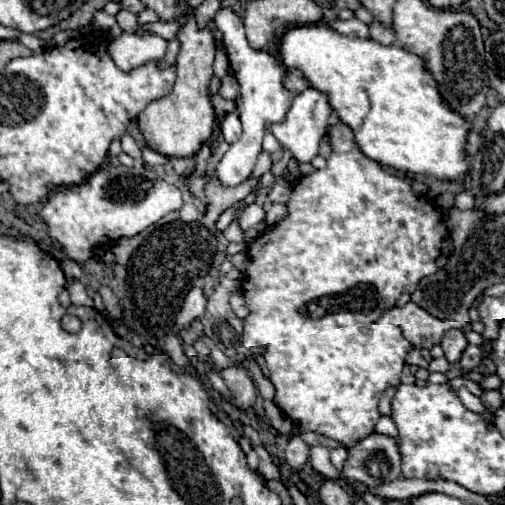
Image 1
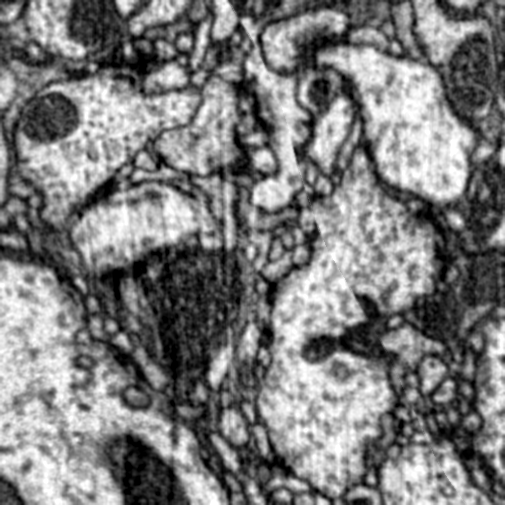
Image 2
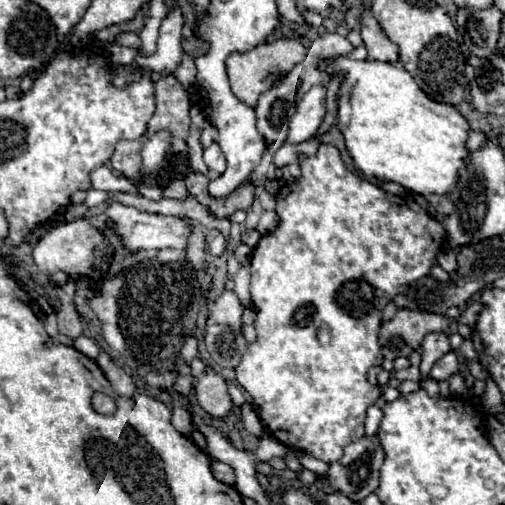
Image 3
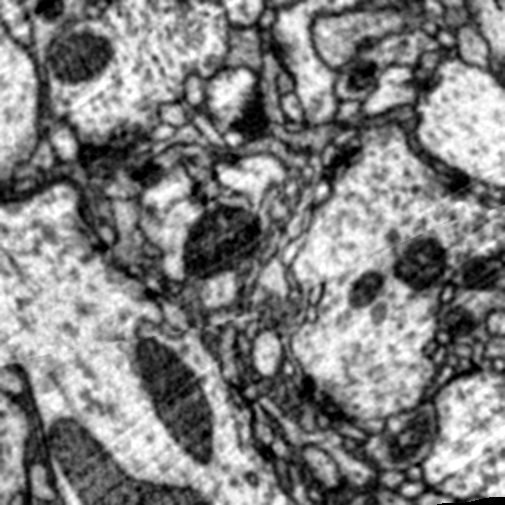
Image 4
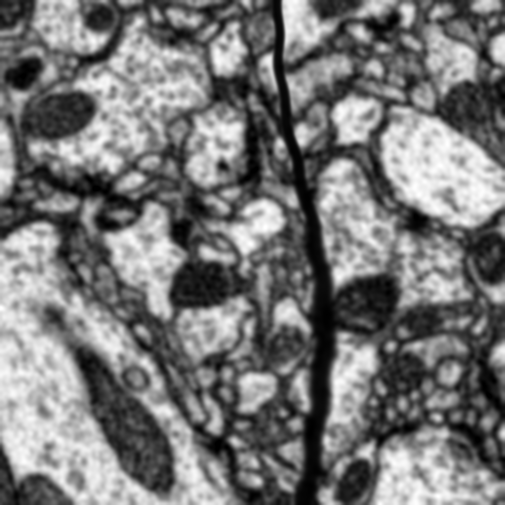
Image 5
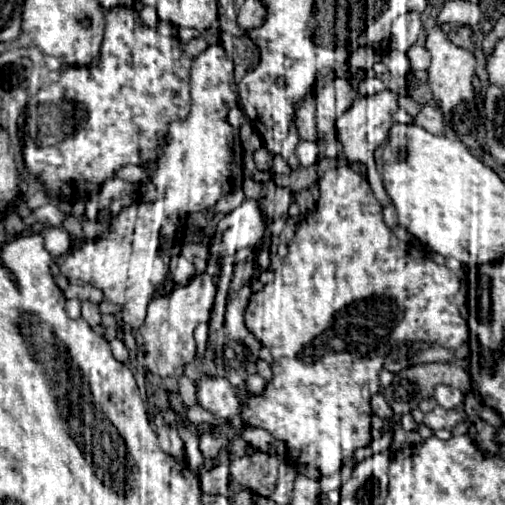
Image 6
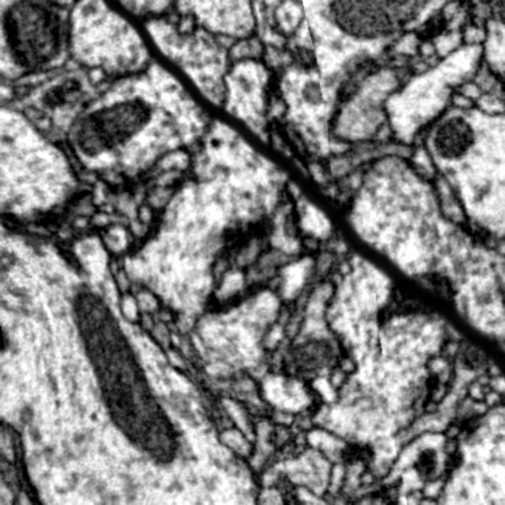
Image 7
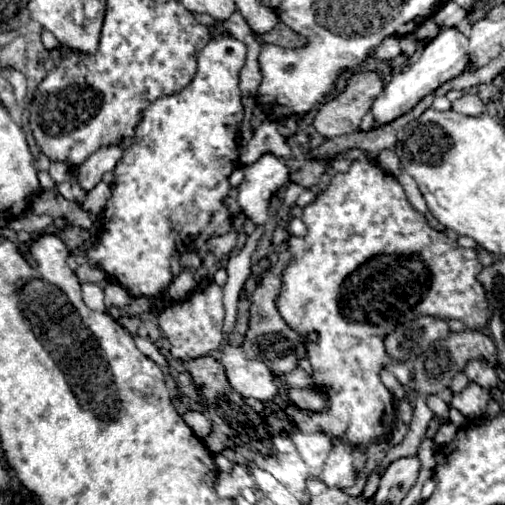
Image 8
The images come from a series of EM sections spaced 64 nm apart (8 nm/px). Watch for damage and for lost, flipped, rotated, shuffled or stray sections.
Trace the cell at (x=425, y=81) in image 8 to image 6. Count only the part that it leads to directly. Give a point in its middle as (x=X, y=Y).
(x=364, y=127)

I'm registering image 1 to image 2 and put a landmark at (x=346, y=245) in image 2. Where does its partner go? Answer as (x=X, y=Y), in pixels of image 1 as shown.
(x=344, y=224)

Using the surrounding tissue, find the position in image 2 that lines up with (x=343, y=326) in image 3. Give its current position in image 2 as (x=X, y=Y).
(x=356, y=364)

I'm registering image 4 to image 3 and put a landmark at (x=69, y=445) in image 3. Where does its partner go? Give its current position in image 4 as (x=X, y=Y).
(x=136, y=366)

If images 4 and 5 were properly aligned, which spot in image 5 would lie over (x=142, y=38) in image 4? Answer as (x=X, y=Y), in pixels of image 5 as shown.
(x=123, y=92)

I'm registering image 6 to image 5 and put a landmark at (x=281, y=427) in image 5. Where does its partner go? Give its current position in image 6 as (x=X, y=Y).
(x=240, y=447)

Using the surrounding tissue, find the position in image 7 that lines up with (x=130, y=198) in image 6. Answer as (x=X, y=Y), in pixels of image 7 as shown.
(x=185, y=187)

